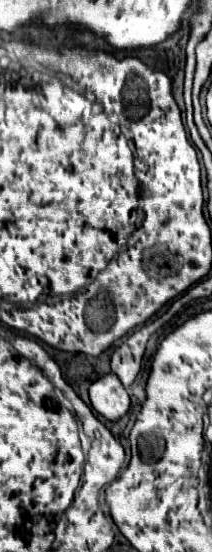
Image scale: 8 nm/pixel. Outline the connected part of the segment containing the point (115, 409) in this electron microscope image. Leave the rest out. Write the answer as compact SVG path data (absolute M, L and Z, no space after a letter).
M109 372L89 386L93 408L107 420L119 420L129 410L129 394L121 380Z

